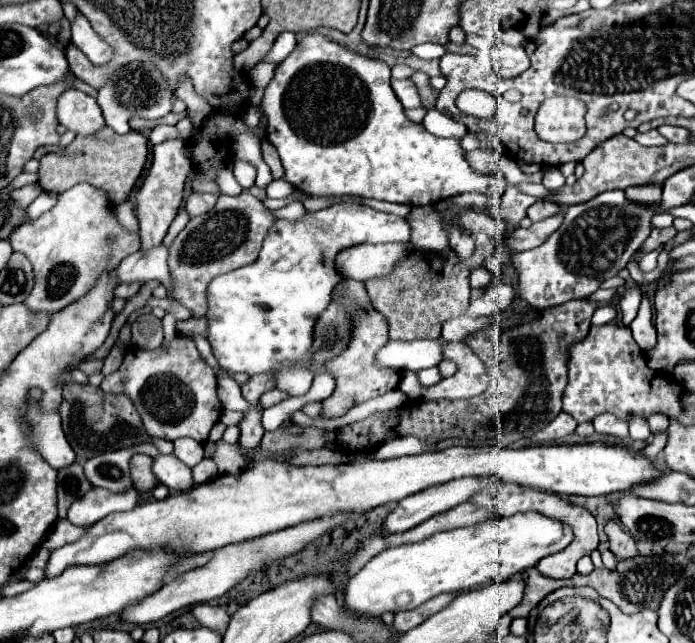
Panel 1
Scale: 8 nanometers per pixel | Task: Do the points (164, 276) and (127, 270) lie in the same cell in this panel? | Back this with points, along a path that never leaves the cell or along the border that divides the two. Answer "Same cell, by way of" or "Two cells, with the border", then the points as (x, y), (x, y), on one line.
Same cell, by way of (142, 272)

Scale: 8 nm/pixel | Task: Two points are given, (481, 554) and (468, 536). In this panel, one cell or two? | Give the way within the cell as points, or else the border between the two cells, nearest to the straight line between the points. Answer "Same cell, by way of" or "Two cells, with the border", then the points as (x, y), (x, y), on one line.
Same cell, by way of (472, 545)

